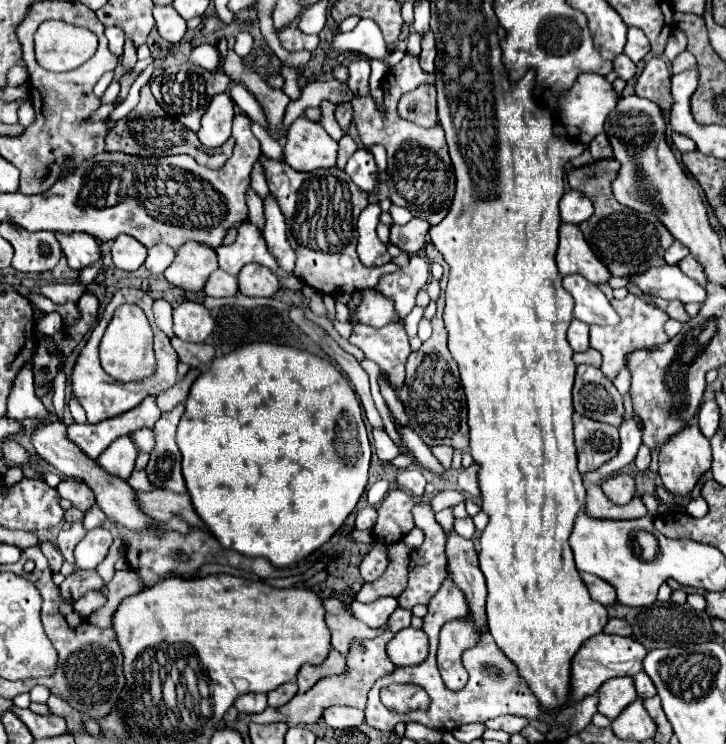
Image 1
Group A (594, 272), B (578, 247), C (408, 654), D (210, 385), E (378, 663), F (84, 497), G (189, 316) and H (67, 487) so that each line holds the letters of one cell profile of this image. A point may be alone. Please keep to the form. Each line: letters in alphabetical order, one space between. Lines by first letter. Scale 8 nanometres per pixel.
A B
C
D
E
F H
G

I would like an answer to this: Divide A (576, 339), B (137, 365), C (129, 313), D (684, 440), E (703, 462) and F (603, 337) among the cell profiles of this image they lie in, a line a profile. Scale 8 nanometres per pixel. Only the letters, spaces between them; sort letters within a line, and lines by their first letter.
A
B C
D E
F

